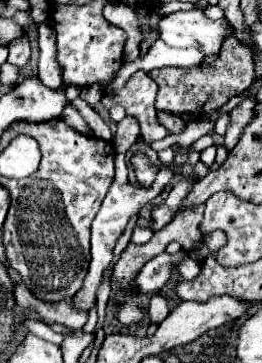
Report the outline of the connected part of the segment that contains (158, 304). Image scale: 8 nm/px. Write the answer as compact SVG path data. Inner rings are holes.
M155 292L155 294L151 294L151 298L149 298L147 314L149 314L149 318L151 318L153 322L161 322L161 320L165 320L165 316L171 312L169 306L171 306L169 300L167 300L165 296L161 296L159 292Z

